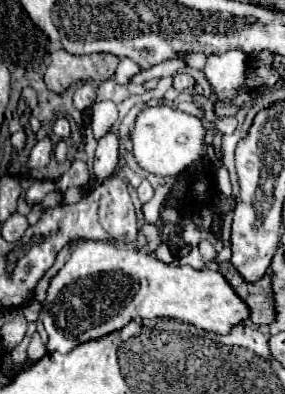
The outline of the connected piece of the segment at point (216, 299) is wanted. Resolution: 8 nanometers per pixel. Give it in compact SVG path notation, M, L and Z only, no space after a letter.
M82 240L70 260L64 264L64 268L52 278L46 298L46 308L42 308L42 322L48 332L48 352L70 352L76 344L94 340L98 336L104 336L106 332L114 332L118 328L124 328L130 320L136 318L156 318L156 316L168 316L176 318L188 324L194 324L202 330L216 332L216 334L228 334L234 326L238 326L242 320L250 318L250 310L246 302L234 292L234 288L228 284L228 280L214 270L194 270L192 266L172 266L160 262L154 254L144 254L138 250L120 250L110 242L94 242L94 240Z

